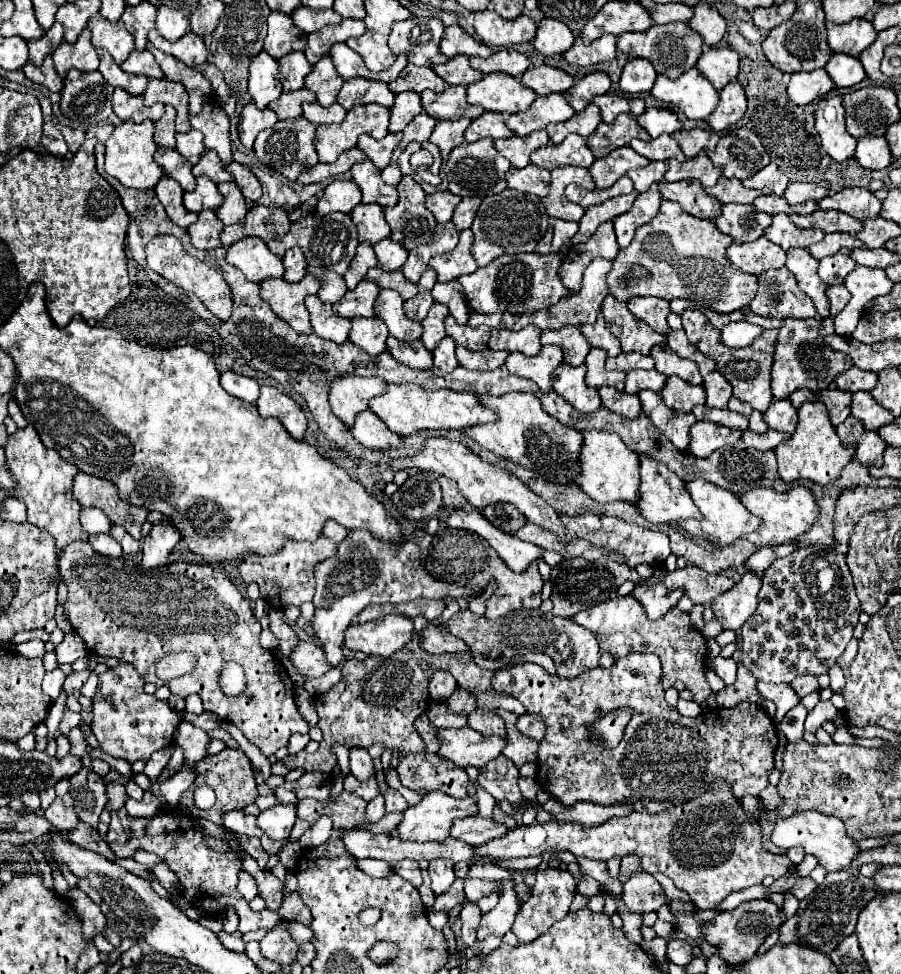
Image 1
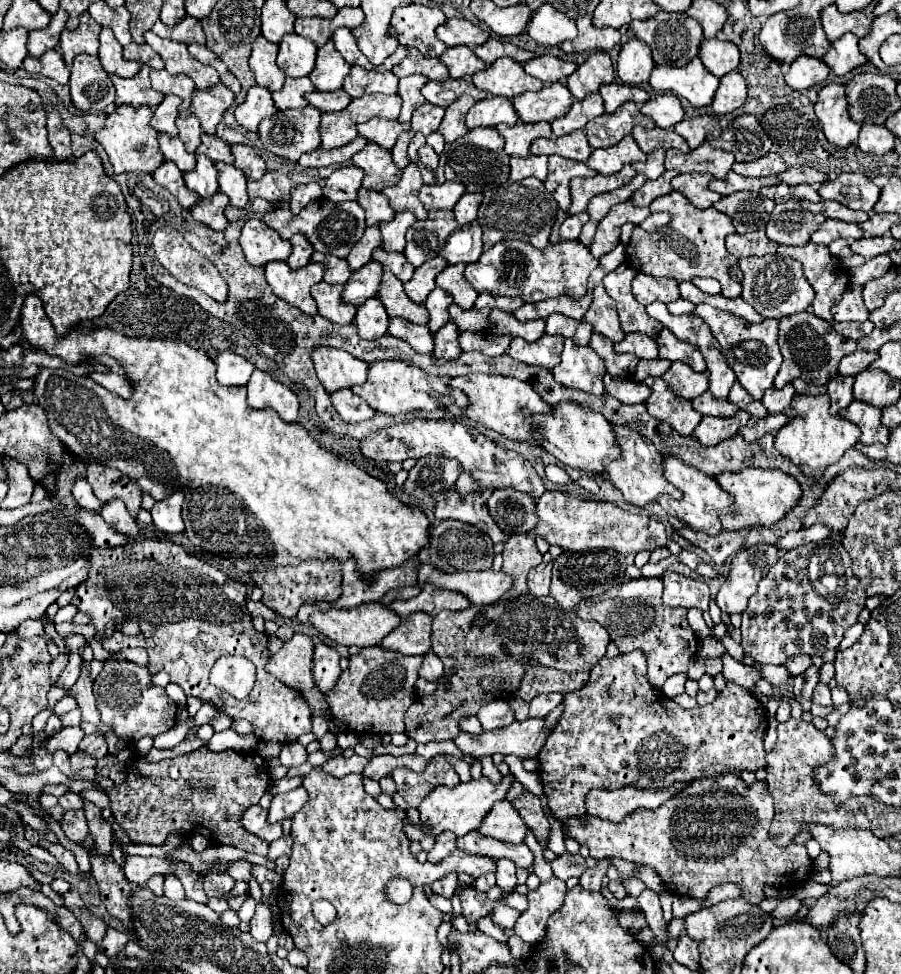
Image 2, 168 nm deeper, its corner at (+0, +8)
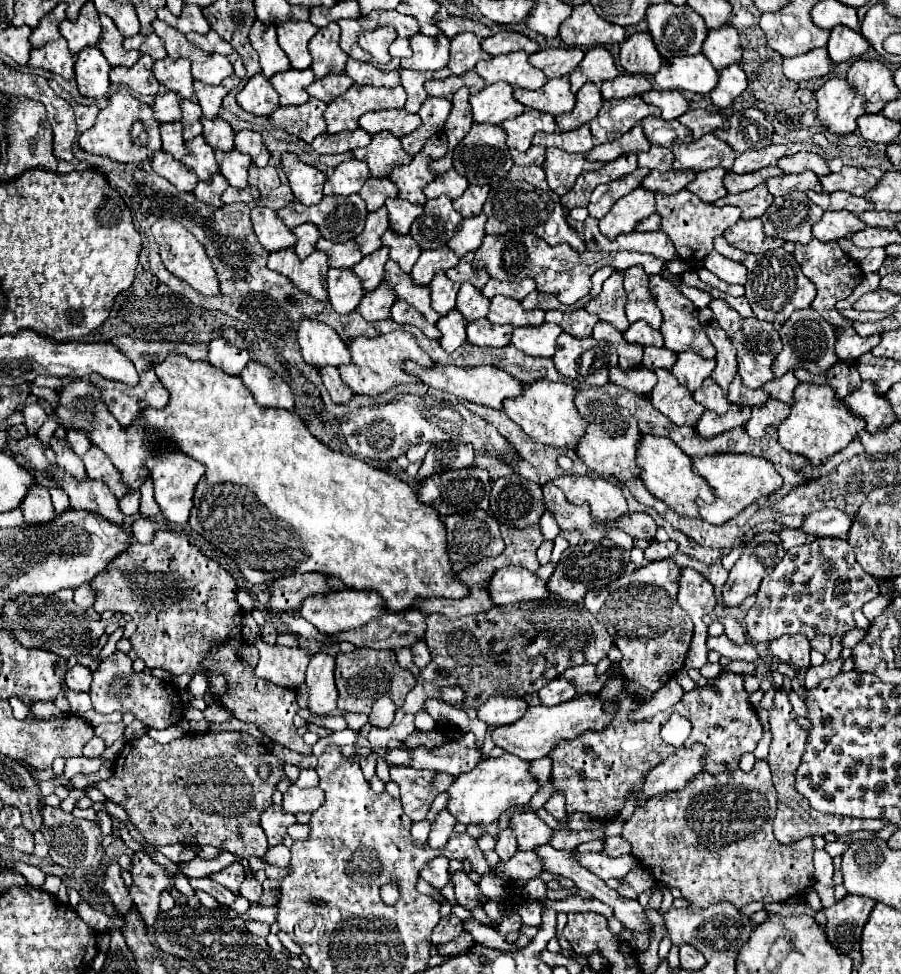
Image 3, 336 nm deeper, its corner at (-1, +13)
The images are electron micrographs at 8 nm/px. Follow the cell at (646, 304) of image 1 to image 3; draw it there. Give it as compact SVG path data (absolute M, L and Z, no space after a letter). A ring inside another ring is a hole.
M652 275L650 277L650 287L652 287L652 295L654 299L658 301L658 307L662 309L664 313L664 321L662 321L662 335L664 335L664 347L672 349L672 351L696 351L698 355L706 357L706 359L712 359L716 355L716 349L714 345L710 343L704 327L700 325L698 321L698 309L694 309L692 301L686 299L672 283L664 281L660 275Z

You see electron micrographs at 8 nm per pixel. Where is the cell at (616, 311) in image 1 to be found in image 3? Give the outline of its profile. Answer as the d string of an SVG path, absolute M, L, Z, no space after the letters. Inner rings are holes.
M636 265L624 271L624 289L628 293L626 303L628 321L634 323L638 319L644 319L650 327L660 329L662 311L656 307L656 301L650 295L650 275L643 267Z

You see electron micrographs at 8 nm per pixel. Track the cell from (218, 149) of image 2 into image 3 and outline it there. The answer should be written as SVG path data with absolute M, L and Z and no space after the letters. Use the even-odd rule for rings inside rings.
M202 117L202 125L204 125L202 135L210 147L220 151L230 151L234 147L234 131L228 121L220 117L214 117L214 119Z

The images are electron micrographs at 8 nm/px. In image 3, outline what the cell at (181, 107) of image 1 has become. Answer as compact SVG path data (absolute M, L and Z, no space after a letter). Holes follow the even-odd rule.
M164 57L164 59L154 63L152 71L154 71L156 79L160 81L160 85L164 85L166 89L178 93L182 99L192 97L194 79L192 79L192 73L190 73L190 61L188 59Z

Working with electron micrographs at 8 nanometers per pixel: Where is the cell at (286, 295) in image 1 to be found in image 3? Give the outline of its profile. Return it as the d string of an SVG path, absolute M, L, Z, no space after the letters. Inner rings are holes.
M294 249L274 251L268 257L268 267L290 277L298 289L310 293L312 297L328 299L326 287L326 271L328 271L328 257L324 251L314 251L306 259L298 259Z

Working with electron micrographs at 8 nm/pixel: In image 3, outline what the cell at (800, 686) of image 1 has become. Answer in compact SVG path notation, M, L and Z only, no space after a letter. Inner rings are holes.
M782 635L770 641L770 649L780 663L786 663L796 671L810 667L810 641L806 635Z

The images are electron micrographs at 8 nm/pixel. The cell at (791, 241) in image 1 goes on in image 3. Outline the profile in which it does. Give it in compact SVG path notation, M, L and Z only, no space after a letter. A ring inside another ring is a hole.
M794 191L786 197L776 197L760 219L768 237L806 245L812 239L812 225L822 219L822 213L824 211L814 205L806 193Z

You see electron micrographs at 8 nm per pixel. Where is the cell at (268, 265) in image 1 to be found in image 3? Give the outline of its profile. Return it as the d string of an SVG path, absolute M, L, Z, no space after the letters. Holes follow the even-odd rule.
M256 205L252 209L250 217L252 217L252 225L254 225L254 231L256 231L258 239L262 241L262 245L270 253L296 245L294 233L282 223L282 219L278 219L278 215L276 215L274 209Z

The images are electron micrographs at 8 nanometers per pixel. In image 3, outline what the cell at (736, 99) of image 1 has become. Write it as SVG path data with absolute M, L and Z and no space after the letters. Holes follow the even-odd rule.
M730 65L720 71L720 81L710 93L710 99L716 107L724 109L730 107L732 101L746 89L746 73L740 69L740 65Z

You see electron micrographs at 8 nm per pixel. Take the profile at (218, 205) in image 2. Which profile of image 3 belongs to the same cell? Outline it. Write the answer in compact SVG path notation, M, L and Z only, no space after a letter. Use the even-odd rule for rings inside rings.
M220 173L212 175L210 181L200 181L194 189L194 195L200 199L200 201L206 201L208 205L214 205L214 207L222 207L222 201L220 201L220 195L224 193L224 189L228 187L230 183L226 181L226 177L222 177Z

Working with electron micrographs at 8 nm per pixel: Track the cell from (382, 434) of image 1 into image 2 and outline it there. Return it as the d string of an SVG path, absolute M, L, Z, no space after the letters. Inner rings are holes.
M339 390L337 394L331 396L331 402L333 402L333 408L347 424L371 420L377 414L361 396L353 394L351 390Z

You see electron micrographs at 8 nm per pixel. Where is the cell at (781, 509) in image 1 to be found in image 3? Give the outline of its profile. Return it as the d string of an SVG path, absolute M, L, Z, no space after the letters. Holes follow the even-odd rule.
M714 453L714 455L704 455L704 457L692 457L692 469L696 475L706 479L706 483L714 491L716 499L712 503L696 501L700 519L712 525L722 525L730 521L744 507L758 501L762 495L768 495L782 487L782 477L776 473L776 469L766 459L746 455L746 453Z

